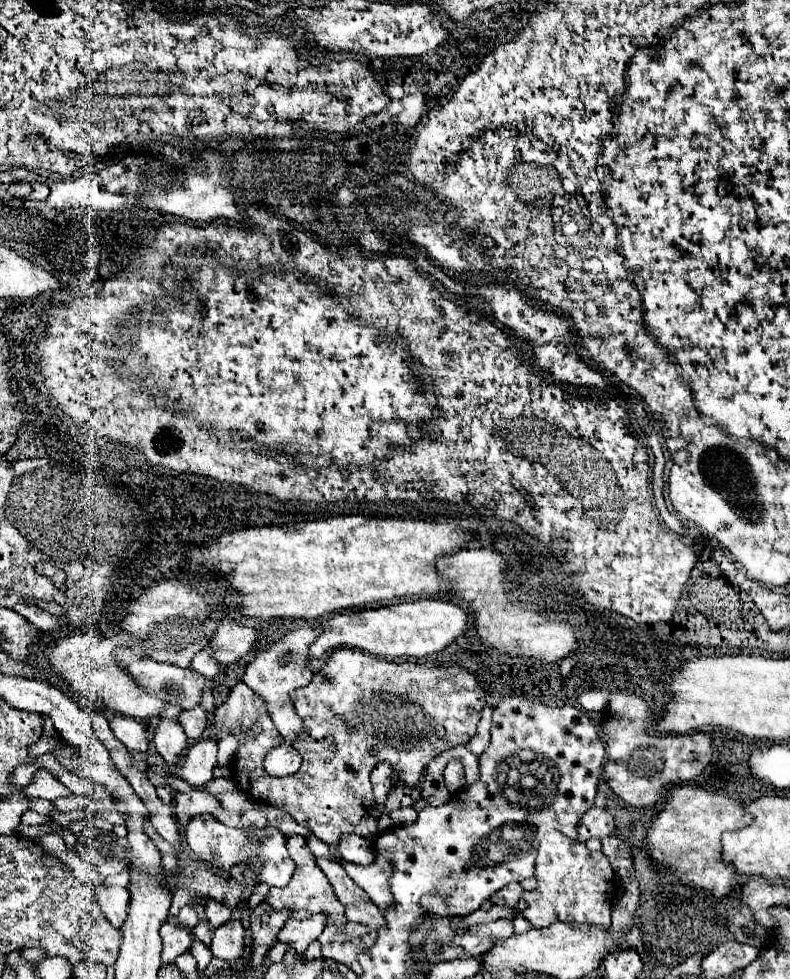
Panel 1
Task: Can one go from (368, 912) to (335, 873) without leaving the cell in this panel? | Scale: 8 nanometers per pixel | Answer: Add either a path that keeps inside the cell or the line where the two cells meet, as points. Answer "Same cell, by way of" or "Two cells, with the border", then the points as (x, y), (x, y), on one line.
Same cell, by way of (348, 897)

